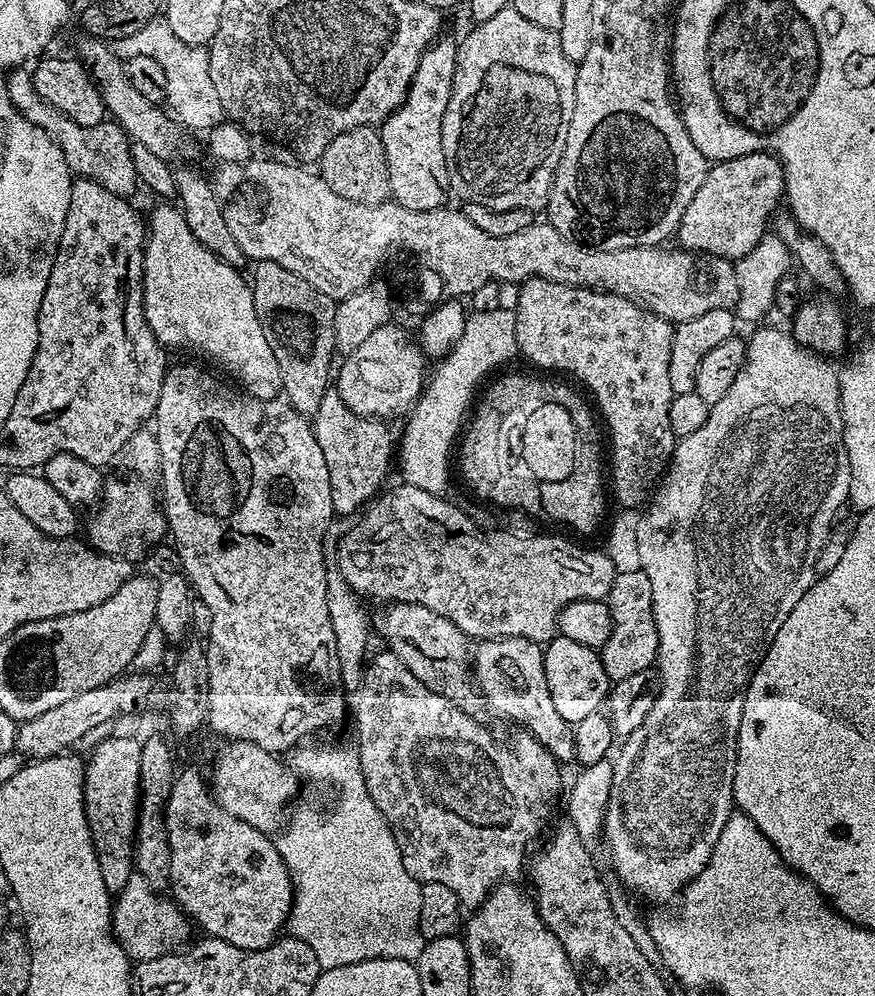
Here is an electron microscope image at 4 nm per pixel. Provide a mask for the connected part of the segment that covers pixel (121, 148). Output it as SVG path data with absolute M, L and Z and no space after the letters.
M24 66L13 68L8 75L8 92L11 102L18 111L40 129L46 130L56 141L66 158L67 166L73 175L92 179L119 196L129 197L138 188L136 168L132 164L131 143L127 132L113 120L105 120L94 126L82 126L74 122L64 112L48 104L36 92L31 71Z

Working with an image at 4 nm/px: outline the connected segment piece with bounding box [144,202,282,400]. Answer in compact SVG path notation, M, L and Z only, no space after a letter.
M168 202L157 205L152 217L147 217L144 242L144 317L157 342L169 349L193 348L209 356L222 371L229 372L237 380L235 383L254 399L277 399L282 392L278 361L270 350L270 342L266 342L266 334L262 334L249 281L245 277L243 280L233 265L210 254L210 250L190 234L190 226L186 226L179 207L171 208L173 205Z

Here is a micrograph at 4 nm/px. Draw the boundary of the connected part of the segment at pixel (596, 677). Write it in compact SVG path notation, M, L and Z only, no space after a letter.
M557 634L547 641L542 663L546 670L546 686L550 686L550 698L554 698L554 710L562 714L569 726L582 722L586 714L601 711L610 691L610 681L597 649L587 648L582 642L574 642L574 638Z

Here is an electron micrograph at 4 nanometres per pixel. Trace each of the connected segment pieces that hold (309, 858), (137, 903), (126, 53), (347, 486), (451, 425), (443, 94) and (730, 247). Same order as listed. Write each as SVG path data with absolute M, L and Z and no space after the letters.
M308 746L297 747L291 753L290 764L297 777L325 780L340 788L340 797L332 812L325 816L312 808L302 809L289 822L284 836L275 837L275 846L292 879L292 915L288 917L287 931L292 931L289 933L295 939L306 942L306 946L314 950L314 958L318 958L321 969L382 958L415 962L426 943L420 932L421 883L402 866L402 854L392 837L392 829L366 790L359 755L348 748L324 748L319 752L316 748L304 747Z
M133 874L123 892L115 897L114 907L111 909L112 930L117 944L123 948L129 961L162 958L183 949L189 943L189 921L179 907L165 896L159 896L146 881L139 880L139 875Z
M164 18L150 20L138 31L115 38L117 39L112 42L112 49L120 59L144 56L154 58L165 65L167 80L165 105L186 128L188 126L194 130L208 132L225 121L224 107L215 92L214 82L211 81L209 56L205 47L182 42Z
M332 386L322 394L322 402L310 423L314 438L318 438L318 446L322 446L326 470L330 470L333 513L337 517L351 517L381 491L388 466L394 462L394 436L388 433L383 419L359 416L350 411Z
M511 307L488 308L485 312L476 312L467 317L464 321L464 329L458 338L458 342L448 352L448 355L439 361L436 373L431 373L427 379L420 397L412 405L407 413L408 421L404 424L404 433L398 436L398 466L403 483L418 486L418 490L426 490L435 496L444 496L448 488L448 455L453 455L454 445L462 432L462 425L469 415L474 404L474 397L477 395L476 387L480 379L487 374L491 368L504 364L513 355L517 355L516 346L516 313Z
M437 39L425 52L406 98L378 128L390 170L391 199L411 212L434 212L445 207L444 195L450 192L446 154L442 154L442 118L446 102L450 102L458 44L455 39L444 39Z
M768 152L721 160L709 167L698 194L690 198L675 239L680 239L679 247L689 253L709 252L730 262L740 261L769 231L775 208L781 207L784 199L784 167Z

